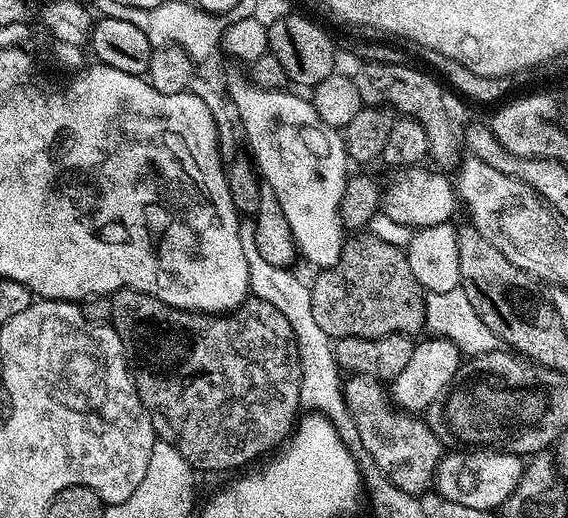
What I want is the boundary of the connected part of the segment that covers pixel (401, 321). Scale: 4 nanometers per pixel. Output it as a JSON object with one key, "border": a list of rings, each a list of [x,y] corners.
{"border":[[[358,232],[343,241],[342,251],[336,262],[331,266],[319,269],[317,274],[318,279],[312,282],[310,286],[312,316],[316,316],[316,324],[320,324],[320,329],[331,340],[340,338],[383,338],[389,334],[408,334],[414,336],[417,335],[416,332],[418,329],[421,331],[426,325],[426,299],[424,297],[424,291],[421,284],[417,282],[416,276],[412,274],[412,270],[409,268],[409,260],[406,258],[406,250],[403,247],[388,244],[369,232]]]}

